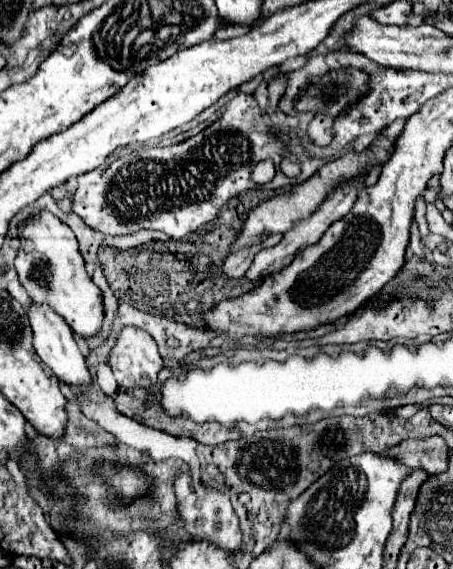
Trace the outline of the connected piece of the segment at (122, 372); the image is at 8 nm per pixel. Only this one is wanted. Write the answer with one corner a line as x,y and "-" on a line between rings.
123,327
109,353
109,365
121,387
149,389
163,369
163,359
151,335
137,327

